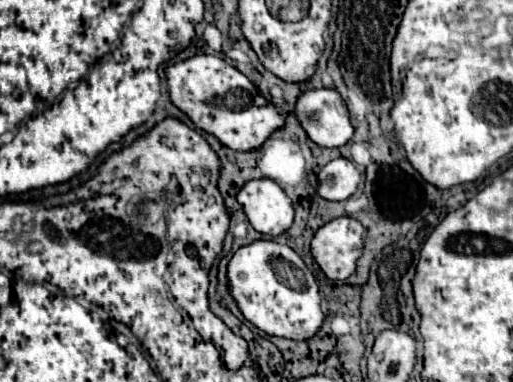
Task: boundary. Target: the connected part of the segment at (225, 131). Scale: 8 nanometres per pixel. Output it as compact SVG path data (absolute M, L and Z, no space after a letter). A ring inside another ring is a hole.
M197 54L193 58L167 66L165 76L171 102L181 112L185 112L197 128L213 134L231 150L255 150L267 140L273 130L281 128L283 124L277 108L263 96L259 96L253 82L249 82L247 76L243 76L223 58Z

